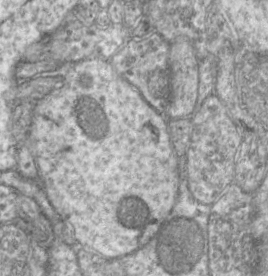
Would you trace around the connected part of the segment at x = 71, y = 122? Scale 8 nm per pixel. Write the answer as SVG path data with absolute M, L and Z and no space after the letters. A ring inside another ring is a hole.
M89 58L75 62L63 76L62 85L36 103L29 140L39 170L38 180L55 211L73 229L77 246L90 249L106 259L119 259L146 245L158 232L176 203L179 187L178 157L170 140L167 118L153 109L138 91L122 79L109 60Z

